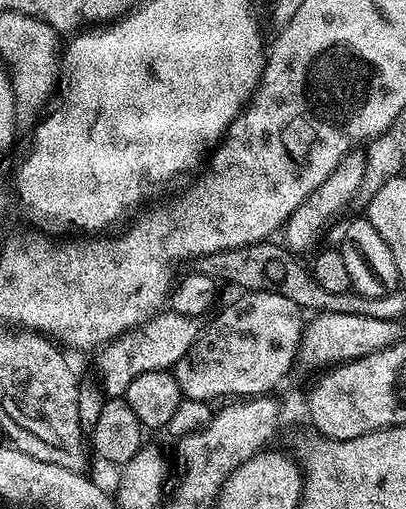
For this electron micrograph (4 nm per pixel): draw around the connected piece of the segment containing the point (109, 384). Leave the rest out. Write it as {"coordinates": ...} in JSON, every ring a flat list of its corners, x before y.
{"coordinates":[[159,312,141,326,126,330,119,338,110,339,97,351,98,374,102,377,101,389,111,398,121,398,128,384,136,380,136,376,153,370,170,370,181,363,198,339,198,322,197,317,188,314]]}

